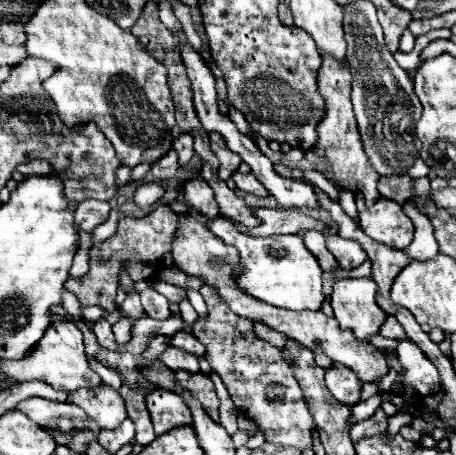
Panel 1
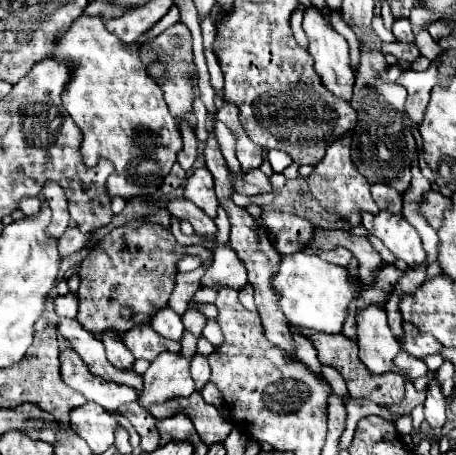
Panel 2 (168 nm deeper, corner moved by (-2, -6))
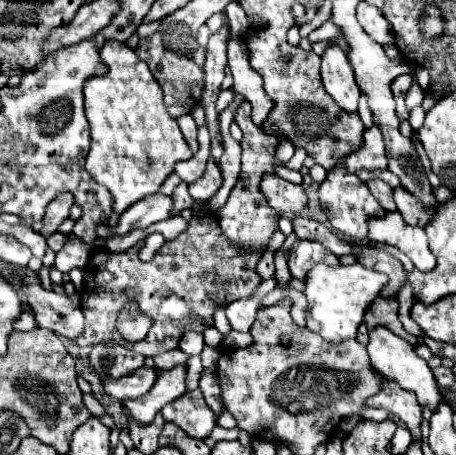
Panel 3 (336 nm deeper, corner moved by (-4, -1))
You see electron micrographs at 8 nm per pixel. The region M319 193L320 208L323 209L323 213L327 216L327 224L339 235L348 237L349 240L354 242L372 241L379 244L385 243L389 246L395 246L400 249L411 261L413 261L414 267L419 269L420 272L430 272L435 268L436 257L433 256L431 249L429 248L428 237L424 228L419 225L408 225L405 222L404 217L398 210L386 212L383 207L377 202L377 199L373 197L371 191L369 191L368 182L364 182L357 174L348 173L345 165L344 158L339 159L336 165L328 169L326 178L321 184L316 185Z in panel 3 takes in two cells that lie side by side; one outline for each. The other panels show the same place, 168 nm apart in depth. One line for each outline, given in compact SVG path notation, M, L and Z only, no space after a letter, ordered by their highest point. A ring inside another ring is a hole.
M344 158L328 169L326 178L316 187L319 191L320 208L327 216L326 223L336 233L348 237L351 241L367 241L369 217L382 217L382 214L386 213L369 191L368 182L364 182L357 174L348 173Z
M393 210L382 214L382 217L369 217L367 241L385 243L400 249L411 261L414 267L420 272L430 272L435 268L436 257L433 256L429 248L428 237L424 228L419 225L408 225L404 217L398 210Z

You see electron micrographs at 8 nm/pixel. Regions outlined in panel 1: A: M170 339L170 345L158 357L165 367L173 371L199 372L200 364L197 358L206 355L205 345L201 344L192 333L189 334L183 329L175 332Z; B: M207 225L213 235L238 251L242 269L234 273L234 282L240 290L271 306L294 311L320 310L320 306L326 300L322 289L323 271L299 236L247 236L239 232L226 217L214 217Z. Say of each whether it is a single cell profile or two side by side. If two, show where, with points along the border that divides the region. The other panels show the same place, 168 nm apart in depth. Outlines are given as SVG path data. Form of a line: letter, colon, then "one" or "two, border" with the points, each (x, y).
A: two, border (170, 345), (178, 346), (198, 356)
B: one

